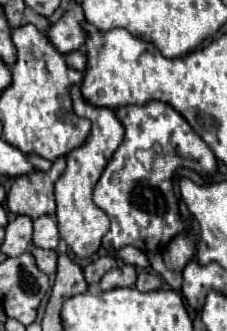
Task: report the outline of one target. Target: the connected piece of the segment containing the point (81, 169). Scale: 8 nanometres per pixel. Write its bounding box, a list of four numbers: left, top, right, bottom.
[55,84,125,256]

